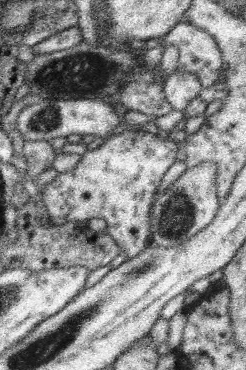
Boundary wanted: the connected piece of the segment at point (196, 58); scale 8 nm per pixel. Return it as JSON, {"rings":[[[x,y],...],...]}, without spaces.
{"rings":[[[184,20],[176,23],[163,36],[162,47],[177,47],[178,66],[175,71],[191,72],[200,86],[207,89],[222,80],[222,57],[215,40],[208,33]]]}

